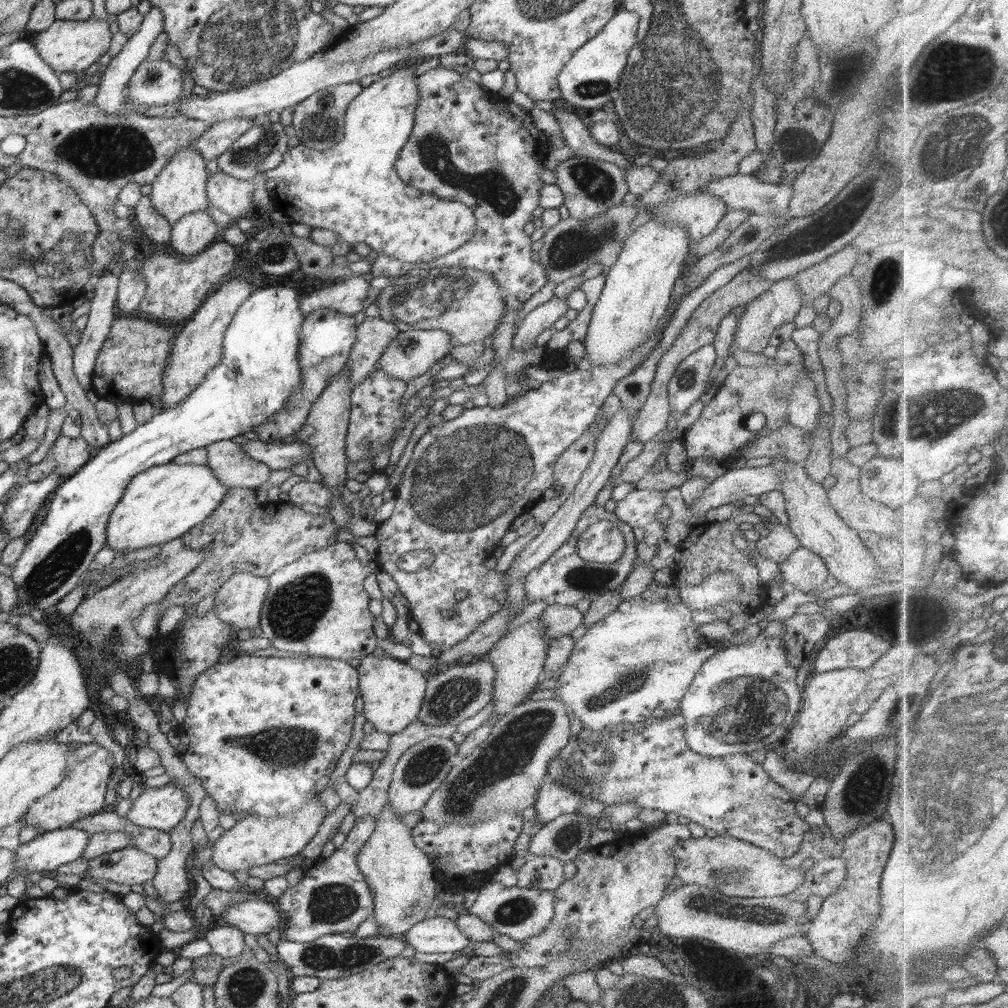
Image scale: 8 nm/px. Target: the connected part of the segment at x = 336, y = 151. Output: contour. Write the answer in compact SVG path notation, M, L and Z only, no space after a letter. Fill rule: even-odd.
M412 58L408 62L402 62L398 65L398 68L394 74L386 76L386 78L380 78L377 82L374 82L368 88L363 88L360 95L350 103L344 115L344 139L338 142L336 147L324 151L316 151L303 146L301 143L294 148L288 148L288 151L282 158L282 163L276 166L276 169L266 171L266 190L269 193L271 202L276 210L280 210L286 218L292 220L292 224L306 224L313 229L327 229L335 232L338 235L338 242L349 242L352 244L366 244L370 250L375 250L379 254L391 256L397 258L402 262L410 262L412 265L416 265L420 262L430 262L438 257L442 257L449 252L454 252L460 247L463 247L476 232L476 218L472 214L472 210L469 206L466 206L463 202L448 200L440 198L439 196L425 193L418 190L416 187L406 184L394 169L394 164L398 160L398 156L402 151L402 148L408 143L410 134L414 127L414 111L418 107L418 88L416 88L416 66L420 60L418 58Z

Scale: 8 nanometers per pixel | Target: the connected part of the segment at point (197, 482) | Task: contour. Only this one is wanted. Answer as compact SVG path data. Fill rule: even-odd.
M169 462L152 466L128 483L120 502L110 513L105 544L115 553L126 554L180 538L216 510L227 490L206 464Z

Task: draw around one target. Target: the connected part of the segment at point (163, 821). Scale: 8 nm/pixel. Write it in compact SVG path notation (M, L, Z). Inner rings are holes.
M173 784L147 788L134 800L127 819L138 826L168 833L185 817L188 805L185 792Z

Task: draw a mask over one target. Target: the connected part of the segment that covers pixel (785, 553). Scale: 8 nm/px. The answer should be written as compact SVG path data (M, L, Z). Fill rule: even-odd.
M776 522L766 537L759 538L754 543L760 556L778 564L786 561L792 552L800 547L796 535L787 526L779 522Z

